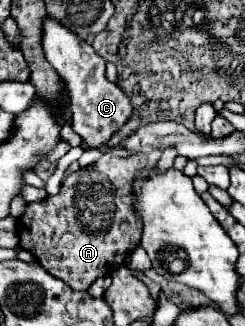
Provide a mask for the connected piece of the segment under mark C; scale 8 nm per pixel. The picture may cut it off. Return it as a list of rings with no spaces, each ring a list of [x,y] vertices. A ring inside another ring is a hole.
[[[48,16],[42,22],[42,48],[46,60],[56,68],[62,82],[68,86],[74,132],[78,132],[88,146],[106,144],[110,136],[130,118],[132,112],[130,98],[106,78],[106,60],[100,58],[94,48],[78,34],[62,26],[62,22],[56,18]]]

